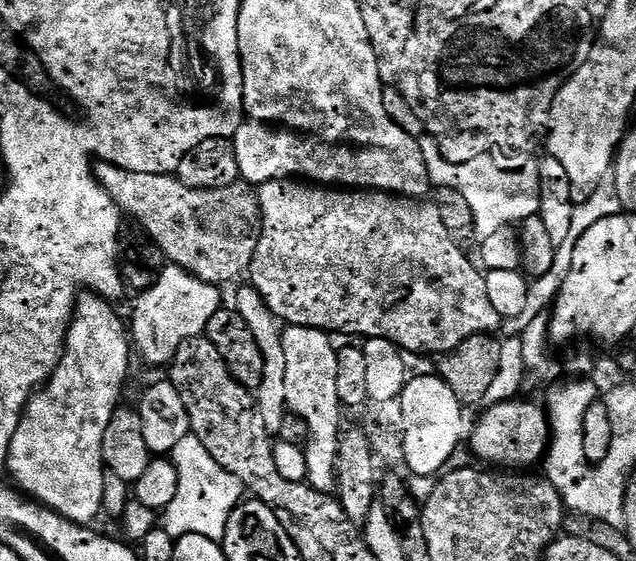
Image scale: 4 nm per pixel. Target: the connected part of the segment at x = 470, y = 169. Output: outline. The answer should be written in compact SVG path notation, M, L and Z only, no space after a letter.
M487 156L485 158L477 158L471 162L465 162L459 166L454 166L451 162L439 161L438 167L433 167L432 178L437 185L442 188L449 188L458 191L462 198L471 209L474 217L474 232L479 239L492 236L492 232L496 232L496 228L504 228L505 226L514 226L526 221L527 218L533 218L538 213L540 208L540 184L538 183L538 167L531 164L531 166L522 166L519 170L501 170L500 167L494 163L493 157Z

